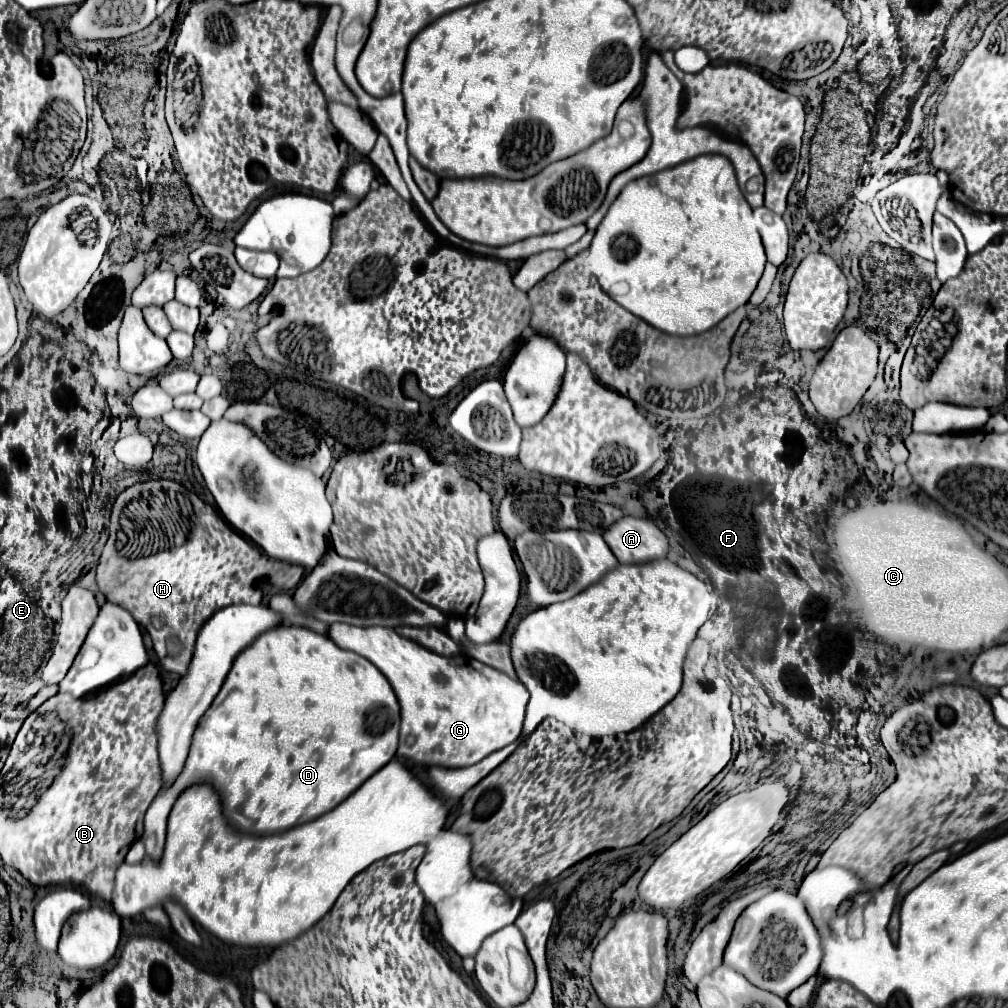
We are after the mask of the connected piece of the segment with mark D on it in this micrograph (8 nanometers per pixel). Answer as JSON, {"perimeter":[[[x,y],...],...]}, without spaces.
{"perimeter":[[[280,625],[276,627],[276,631],[266,631],[260,639],[256,639],[256,643],[252,643],[252,647],[248,647],[248,651],[242,651],[236,657],[236,663],[232,665],[232,671],[228,673],[228,679],[224,681],[220,693],[216,695],[216,699],[212,701],[212,707],[202,715],[198,729],[194,731],[192,737],[192,745],[190,745],[190,753],[186,757],[186,763],[180,771],[180,775],[174,779],[174,783],[168,783],[166,787],[162,787],[154,801],[150,803],[148,811],[146,811],[146,819],[144,819],[144,835],[142,841],[146,845],[146,853],[154,859],[158,859],[162,855],[162,847],[166,841],[166,833],[164,833],[164,825],[168,819],[168,813],[172,809],[172,805],[176,803],[180,791],[186,791],[192,785],[200,785],[206,783],[210,785],[222,801],[222,813],[228,819],[228,823],[232,827],[236,827],[238,831],[243,831],[251,835],[268,835],[286,831],[290,827],[308,823],[318,819],[320,815],[332,811],[334,807],[338,807],[344,799],[348,799],[370,775],[374,775],[380,767],[384,767],[396,753],[398,747],[398,727],[400,727],[400,707],[398,707],[398,699],[388,683],[388,679],[368,661],[362,659],[360,655],[352,653],[352,651],[344,651],[340,649],[336,643],[332,643],[332,639],[328,635],[316,633],[308,627],[298,627],[298,625]]]}

